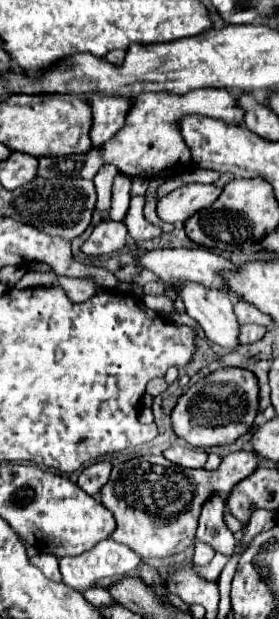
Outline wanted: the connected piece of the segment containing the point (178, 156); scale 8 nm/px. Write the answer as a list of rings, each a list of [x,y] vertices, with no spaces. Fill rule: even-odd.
[[[198,89],[190,91],[188,95],[154,95],[142,93],[134,99],[124,127],[106,142],[102,147],[93,147],[88,153],[64,155],[64,157],[38,157],[38,177],[66,177],[92,179],[98,169],[105,164],[113,164],[118,171],[130,177],[172,177],[174,169],[176,175],[186,171],[192,165],[190,153],[182,143],[182,135],[178,131],[180,115],[198,113],[214,119],[224,119],[226,123],[240,125],[242,123],[242,109],[226,89]]]

